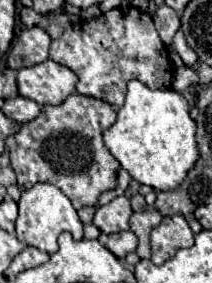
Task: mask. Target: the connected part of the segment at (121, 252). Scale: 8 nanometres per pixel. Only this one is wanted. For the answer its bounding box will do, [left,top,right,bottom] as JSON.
[101,230,137,260]

